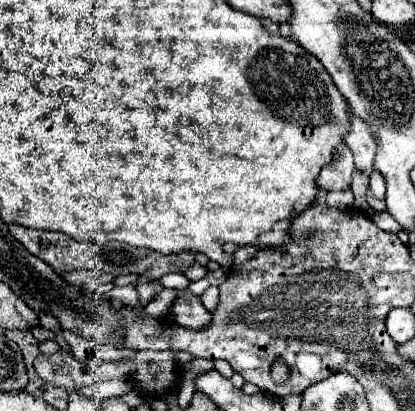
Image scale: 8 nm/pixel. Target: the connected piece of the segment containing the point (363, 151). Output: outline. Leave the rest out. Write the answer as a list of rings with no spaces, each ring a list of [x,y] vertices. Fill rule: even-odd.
[[[348,107],[348,121],[350,121],[350,129],[344,135],[344,143],[354,153],[356,169],[370,173],[374,169],[374,155],[376,155],[374,137],[370,133],[366,121],[362,121],[358,115],[354,115],[350,107]]]

